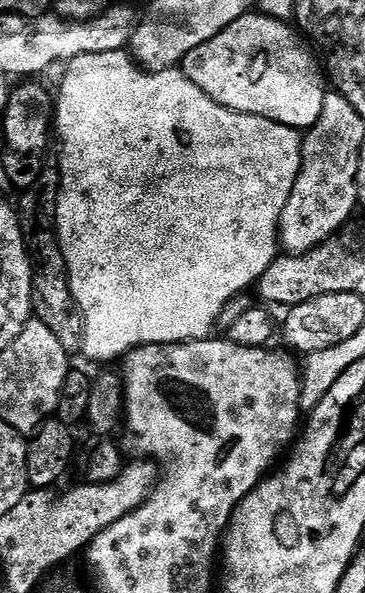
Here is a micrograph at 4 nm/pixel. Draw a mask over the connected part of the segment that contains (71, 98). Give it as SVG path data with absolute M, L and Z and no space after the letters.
M128 50L75 57L69 60L64 71L61 92L55 95L55 135L61 138L57 240L67 265L71 293L81 310L85 326L80 354L97 363L109 363L112 359L120 360L136 347L156 343L191 343L195 339L210 338L217 327L219 313L223 313L223 305L227 305L231 297L248 292L279 254L281 214L287 205L287 197L291 197L291 189L295 189L301 168L302 132L279 125L267 117L255 117L219 105L207 97L195 81L188 79L184 70L146 71Z

